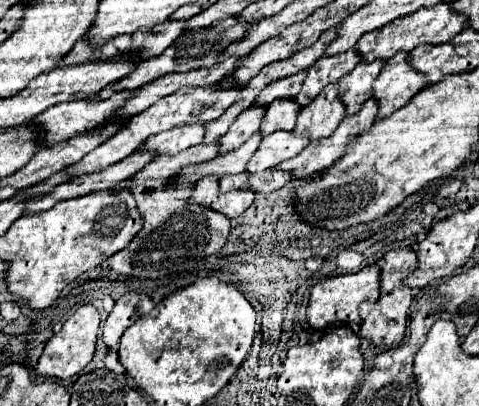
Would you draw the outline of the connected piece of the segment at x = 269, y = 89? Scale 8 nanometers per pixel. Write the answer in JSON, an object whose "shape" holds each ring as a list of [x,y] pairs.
{"shape":[[[303,69],[301,73],[295,73],[293,77],[281,77],[279,81],[271,81],[255,99],[255,105],[269,105],[273,99],[293,99],[299,89],[301,83],[305,81],[307,71]]]}

